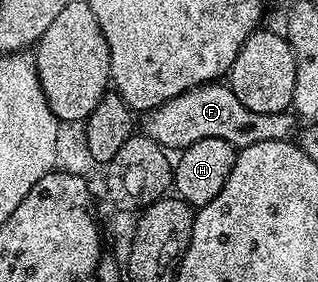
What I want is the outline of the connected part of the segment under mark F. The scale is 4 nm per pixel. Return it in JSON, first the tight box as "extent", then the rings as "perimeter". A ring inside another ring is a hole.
{"extent":[144,81,299,152],"perimeter":[[[220,81],[211,82],[203,86],[196,86],[179,96],[169,98],[159,104],[154,110],[144,111],[145,137],[155,140],[166,151],[180,152],[186,150],[191,144],[208,138],[227,140],[237,150],[247,148],[251,144],[263,144],[267,140],[280,142],[292,139],[298,133],[299,118],[296,113],[284,110],[283,112],[251,112],[231,92],[228,84]]]}

